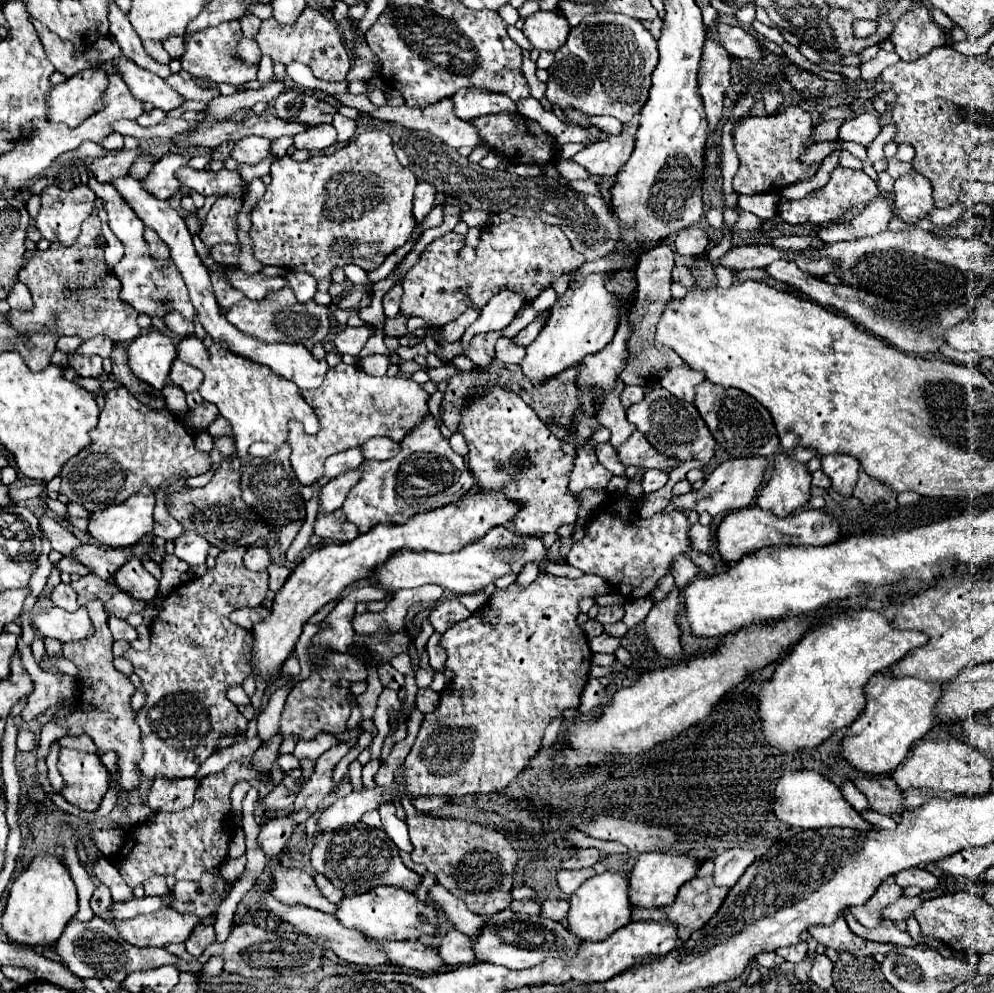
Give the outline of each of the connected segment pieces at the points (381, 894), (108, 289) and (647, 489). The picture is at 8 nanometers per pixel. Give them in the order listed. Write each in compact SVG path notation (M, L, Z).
M380 885L366 893L344 897L344 901L338 905L336 917L342 925L356 927L376 941L414 941L420 937L434 935L436 929L442 925L440 911L432 903L420 901L414 893L390 885Z
M92 213L84 225L80 239L72 247L50 245L48 251L36 251L20 271L20 281L32 293L34 307L30 311L10 311L10 323L26 331L38 331L42 327L52 327L58 335L78 335L82 339L92 339L104 335L114 343L124 343L140 335L136 323L136 309L128 307L120 295L120 281L110 273L104 263L104 251L98 247L96 237L100 231L100 219Z
M648 469L644 473L644 479L642 479L642 487L644 487L644 493L652 493L652 491L658 491L666 485L668 481L668 473L660 471L660 469Z

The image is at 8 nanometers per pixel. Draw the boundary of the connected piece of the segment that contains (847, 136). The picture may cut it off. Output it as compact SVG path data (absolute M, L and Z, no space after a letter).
M864 113L864 115L858 115L856 119L844 123L838 129L838 139L854 141L854 143L868 147L878 133L880 133L880 119L874 113Z

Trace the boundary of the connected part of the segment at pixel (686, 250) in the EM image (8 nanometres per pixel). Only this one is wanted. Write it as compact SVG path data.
M688 227L684 231L678 231L674 239L674 249L686 257L698 257L706 253L706 247L708 247L708 235L698 227Z

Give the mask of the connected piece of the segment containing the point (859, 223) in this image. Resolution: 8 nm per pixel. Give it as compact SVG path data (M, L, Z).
M874 199L856 217L818 227L816 231L824 243L856 241L856 239L862 239L862 237L888 229L888 221L890 221L890 207L888 207L886 199Z

